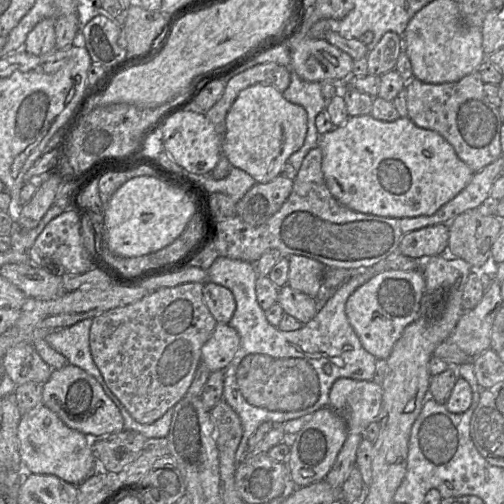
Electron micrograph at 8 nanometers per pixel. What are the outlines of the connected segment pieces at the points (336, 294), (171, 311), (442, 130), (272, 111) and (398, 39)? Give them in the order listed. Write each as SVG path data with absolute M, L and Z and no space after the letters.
M219 256L207 272L208 281L228 288L236 302L236 309L229 325L240 336L240 348L224 370L223 392L223 399L237 413L243 428L243 435L235 453L236 467L247 457L248 441L262 423L281 425L328 406L331 387L340 378L365 381L373 379L378 359L362 346L347 318L345 307L350 295L378 274L375 271L355 272L347 282L330 293L311 321L295 331L281 331L268 322L265 311L258 304L256 297L258 273L254 263Z
M204 283L160 288L135 303L94 318L90 350L107 386L141 424L151 424L188 392L201 361L201 349L217 321L203 300Z
M478 70L456 82L441 84L425 83L413 77L405 89L407 117L419 127L441 134L473 172L480 171L502 155L500 130L503 120L499 108L487 99Z
M256 83L240 91L226 115L226 131L222 138L222 153L232 166L250 174L256 183L268 183L281 174L288 158L304 144L308 115L298 104L287 101L273 85Z
M392 31L386 32L378 44L366 56L368 74L381 76L395 69L401 51L402 36Z

